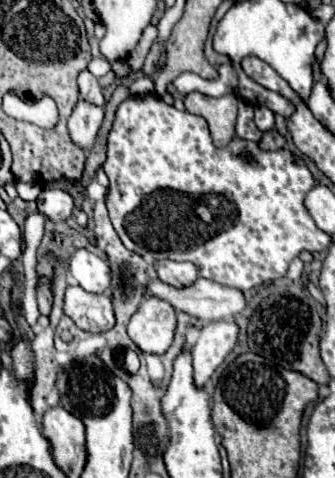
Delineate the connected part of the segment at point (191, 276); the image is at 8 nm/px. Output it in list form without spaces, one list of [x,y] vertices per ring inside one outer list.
[[[159,260],[159,262],[155,262],[155,270],[157,270],[157,276],[161,278],[161,282],[177,286],[177,288],[193,284],[195,278],[199,276],[199,270],[191,262]]]

